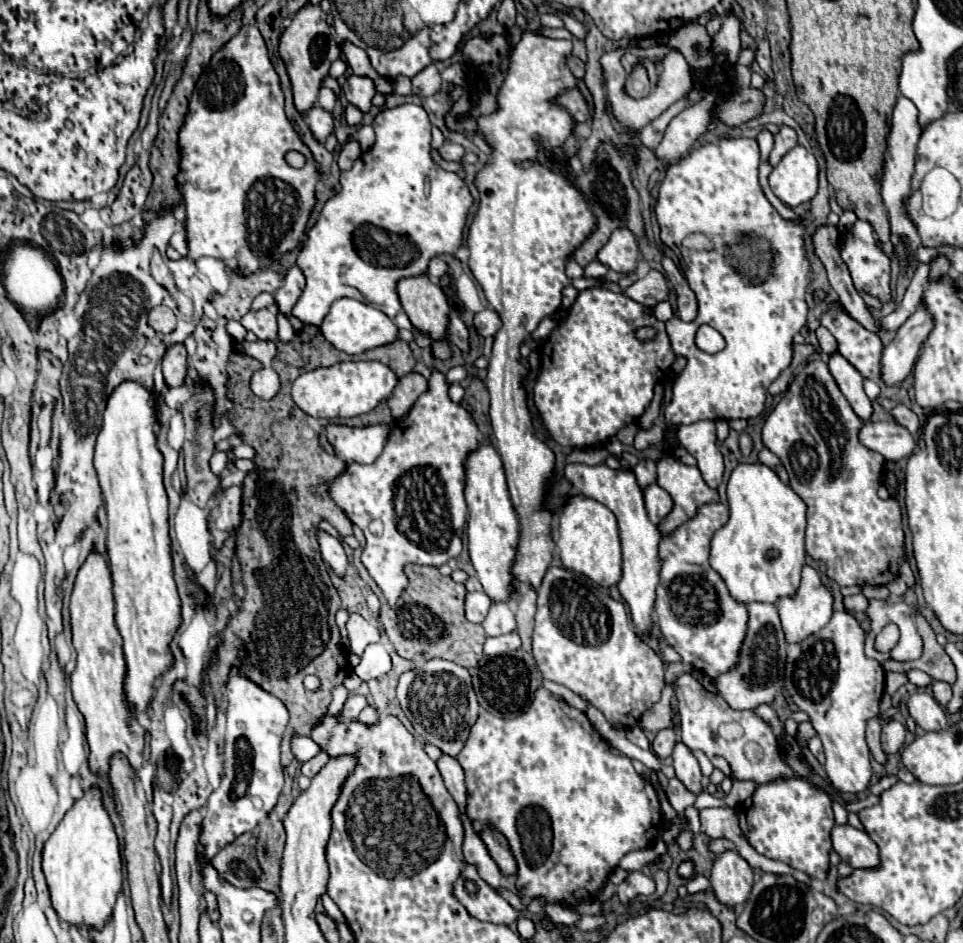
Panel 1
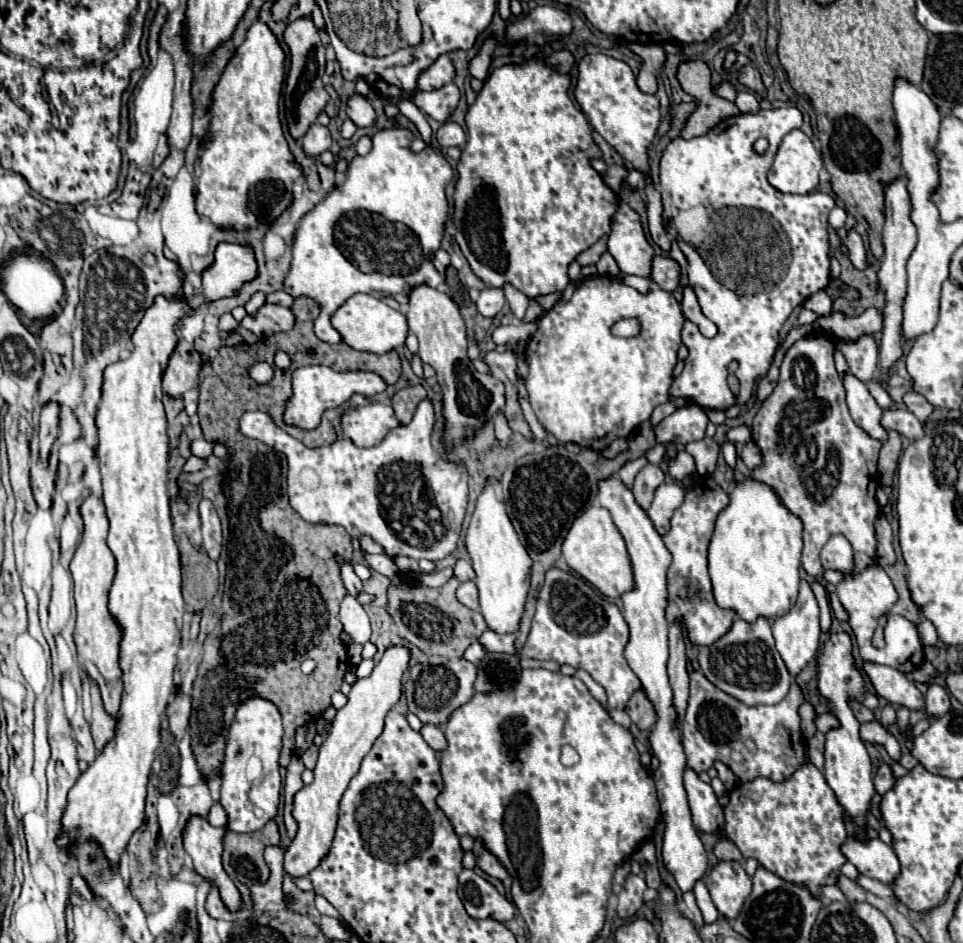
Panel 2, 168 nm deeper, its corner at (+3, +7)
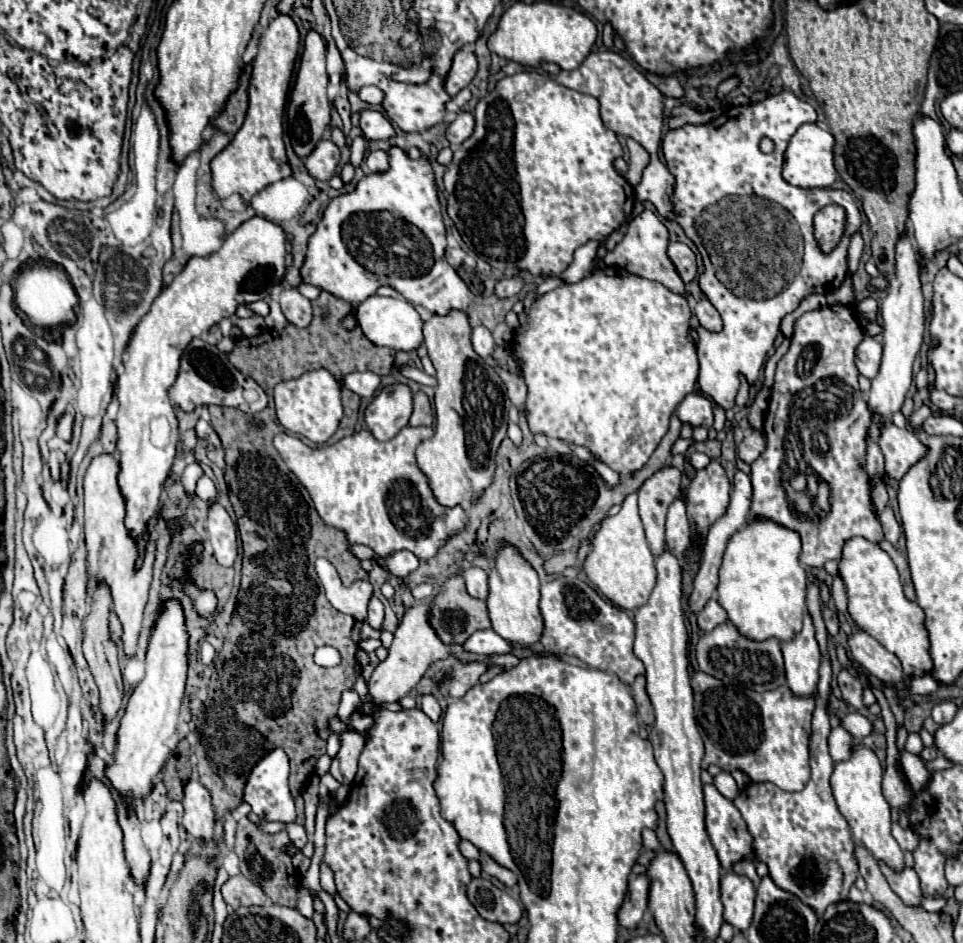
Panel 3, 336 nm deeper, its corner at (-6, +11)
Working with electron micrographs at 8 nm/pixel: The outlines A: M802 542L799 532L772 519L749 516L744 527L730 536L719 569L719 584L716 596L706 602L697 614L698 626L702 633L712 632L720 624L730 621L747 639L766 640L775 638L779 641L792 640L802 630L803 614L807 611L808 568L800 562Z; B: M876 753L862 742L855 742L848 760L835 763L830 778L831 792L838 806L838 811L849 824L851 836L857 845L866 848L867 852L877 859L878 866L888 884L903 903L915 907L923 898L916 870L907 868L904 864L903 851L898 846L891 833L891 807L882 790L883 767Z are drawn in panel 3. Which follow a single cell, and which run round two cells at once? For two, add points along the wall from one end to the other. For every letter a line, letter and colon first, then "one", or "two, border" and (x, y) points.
A: two, border (716, 596), (717, 602), (726, 612), (729, 620)
B: two, border (877, 860), (881, 859), (895, 870), (899, 870), (904, 864)

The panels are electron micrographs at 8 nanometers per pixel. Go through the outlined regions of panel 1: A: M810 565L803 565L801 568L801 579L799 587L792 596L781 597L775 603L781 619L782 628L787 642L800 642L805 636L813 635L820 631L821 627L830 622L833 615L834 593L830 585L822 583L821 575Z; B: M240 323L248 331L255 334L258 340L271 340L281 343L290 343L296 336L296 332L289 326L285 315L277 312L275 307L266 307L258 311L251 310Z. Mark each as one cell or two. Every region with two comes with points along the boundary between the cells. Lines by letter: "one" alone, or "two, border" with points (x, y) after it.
A: one
B: two, border (277, 312), (277, 326), (277, 339)

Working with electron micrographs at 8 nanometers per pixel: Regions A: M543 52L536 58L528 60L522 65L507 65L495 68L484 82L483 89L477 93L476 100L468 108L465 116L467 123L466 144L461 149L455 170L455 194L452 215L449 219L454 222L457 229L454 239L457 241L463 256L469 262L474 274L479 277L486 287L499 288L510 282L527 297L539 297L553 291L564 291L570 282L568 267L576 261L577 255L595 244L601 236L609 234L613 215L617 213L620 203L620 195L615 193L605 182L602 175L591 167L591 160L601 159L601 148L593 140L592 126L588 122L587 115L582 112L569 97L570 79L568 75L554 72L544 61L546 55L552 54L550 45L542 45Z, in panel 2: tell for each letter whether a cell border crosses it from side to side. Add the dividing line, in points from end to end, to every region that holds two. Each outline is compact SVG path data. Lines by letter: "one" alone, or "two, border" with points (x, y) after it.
A: one

